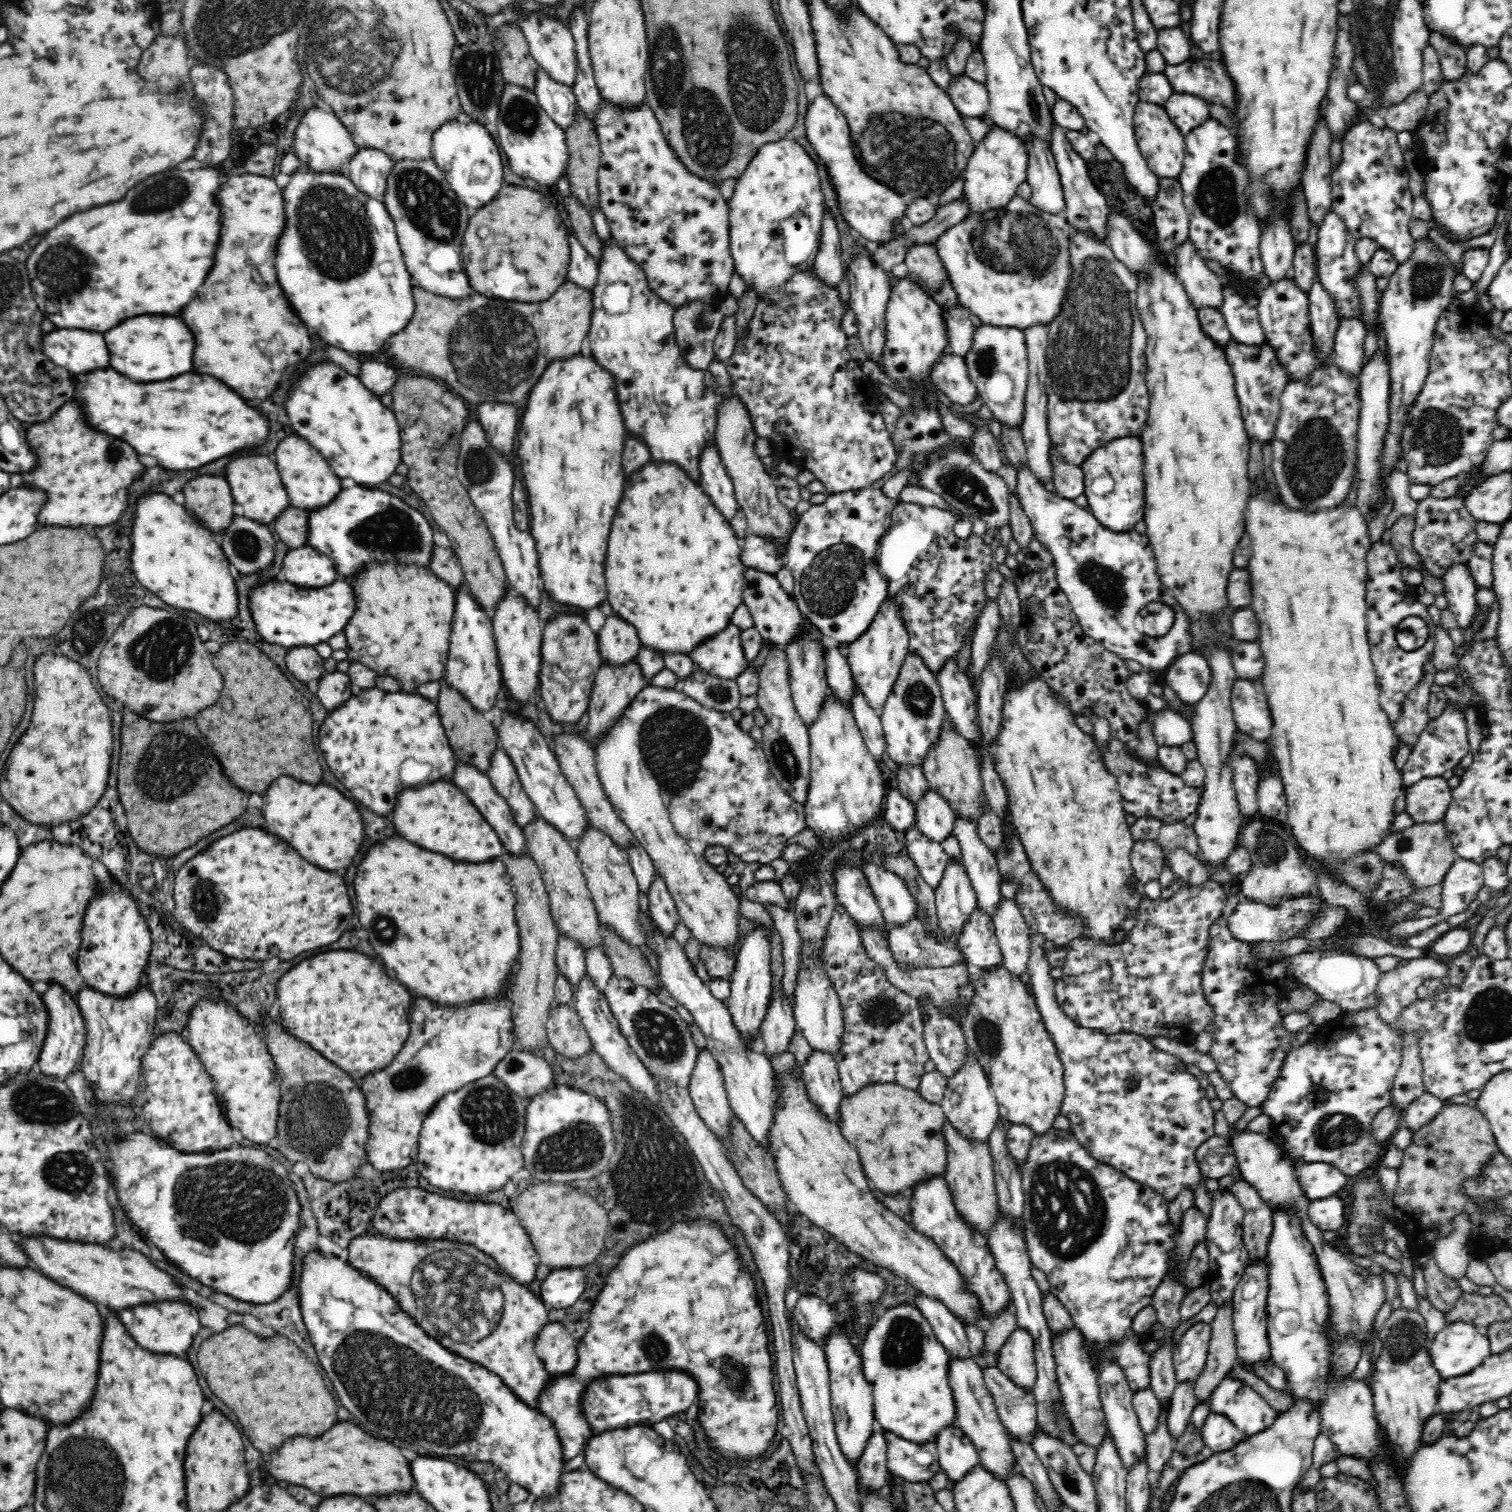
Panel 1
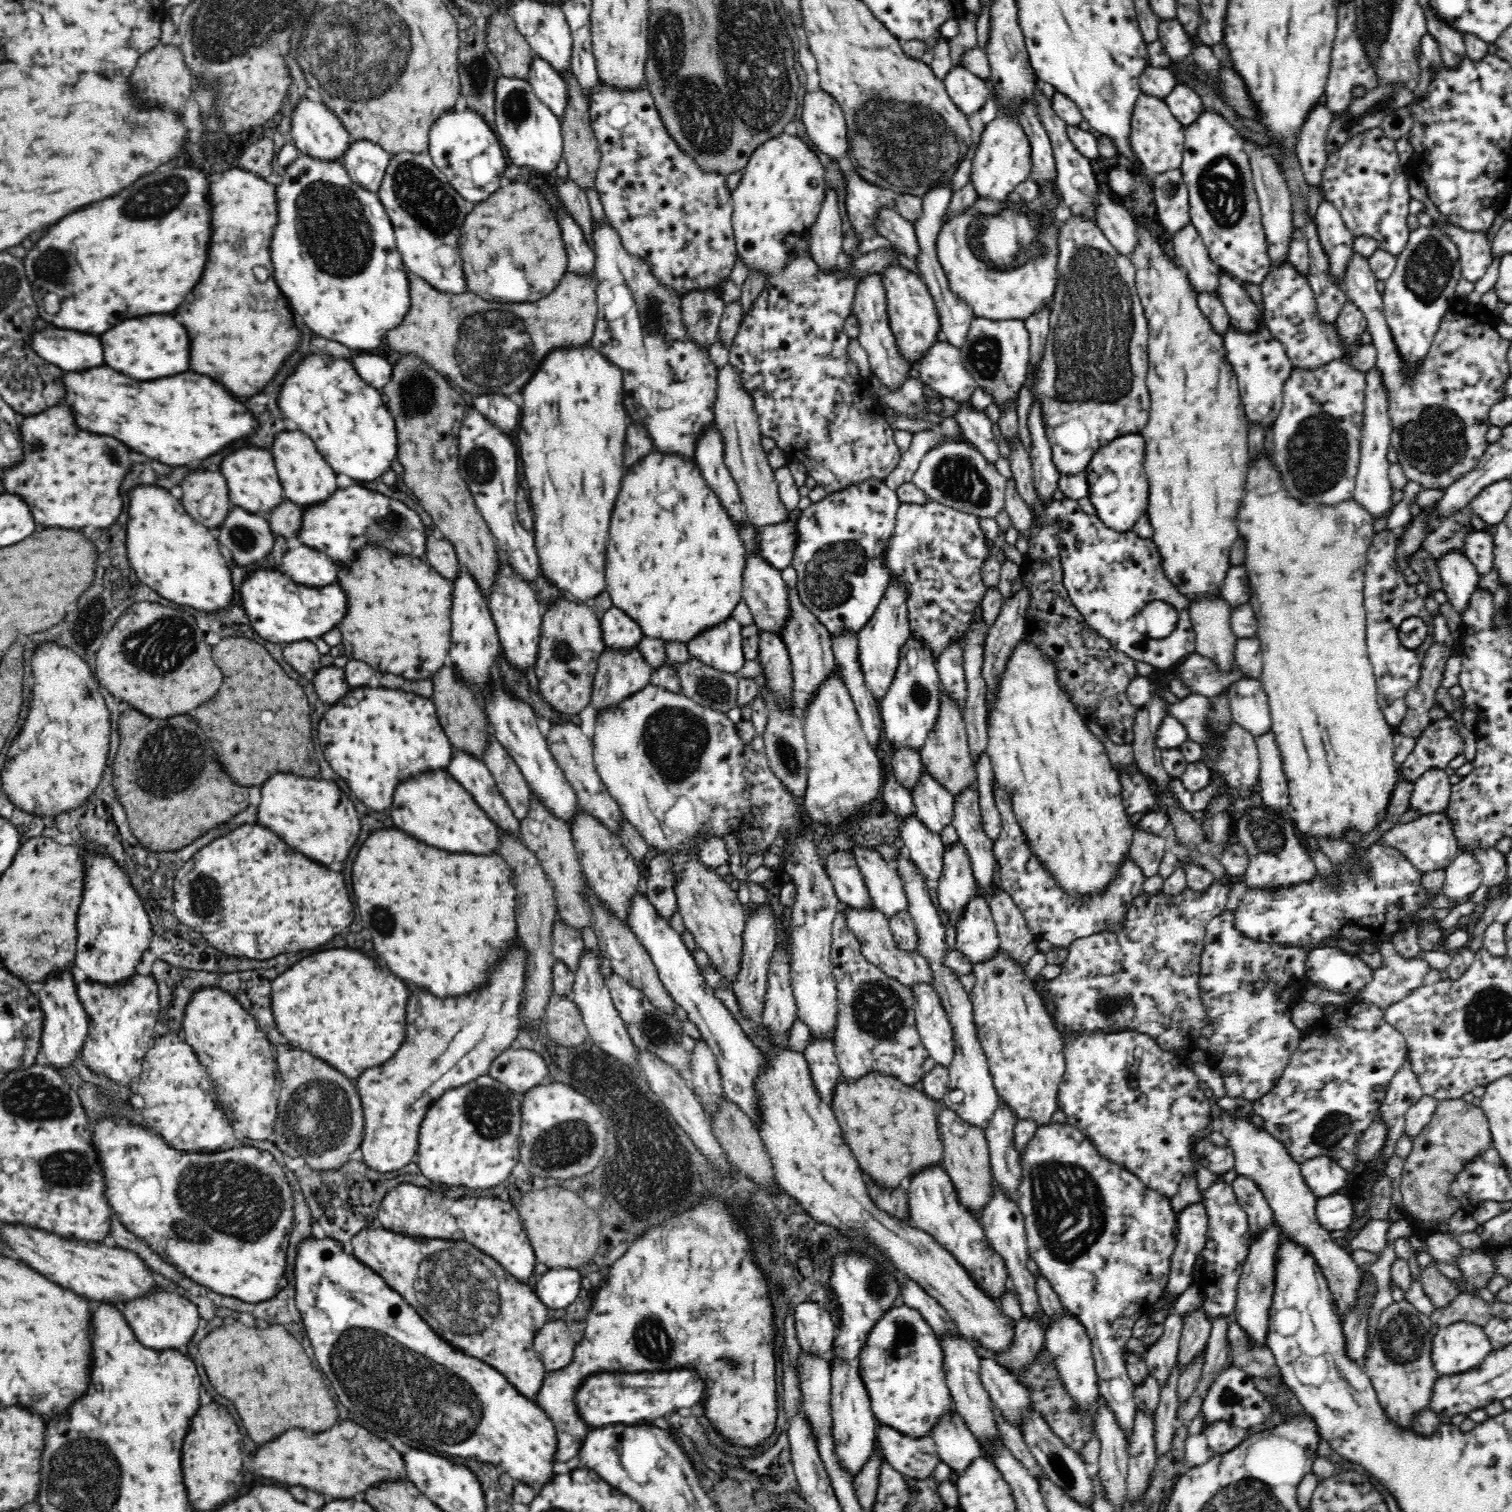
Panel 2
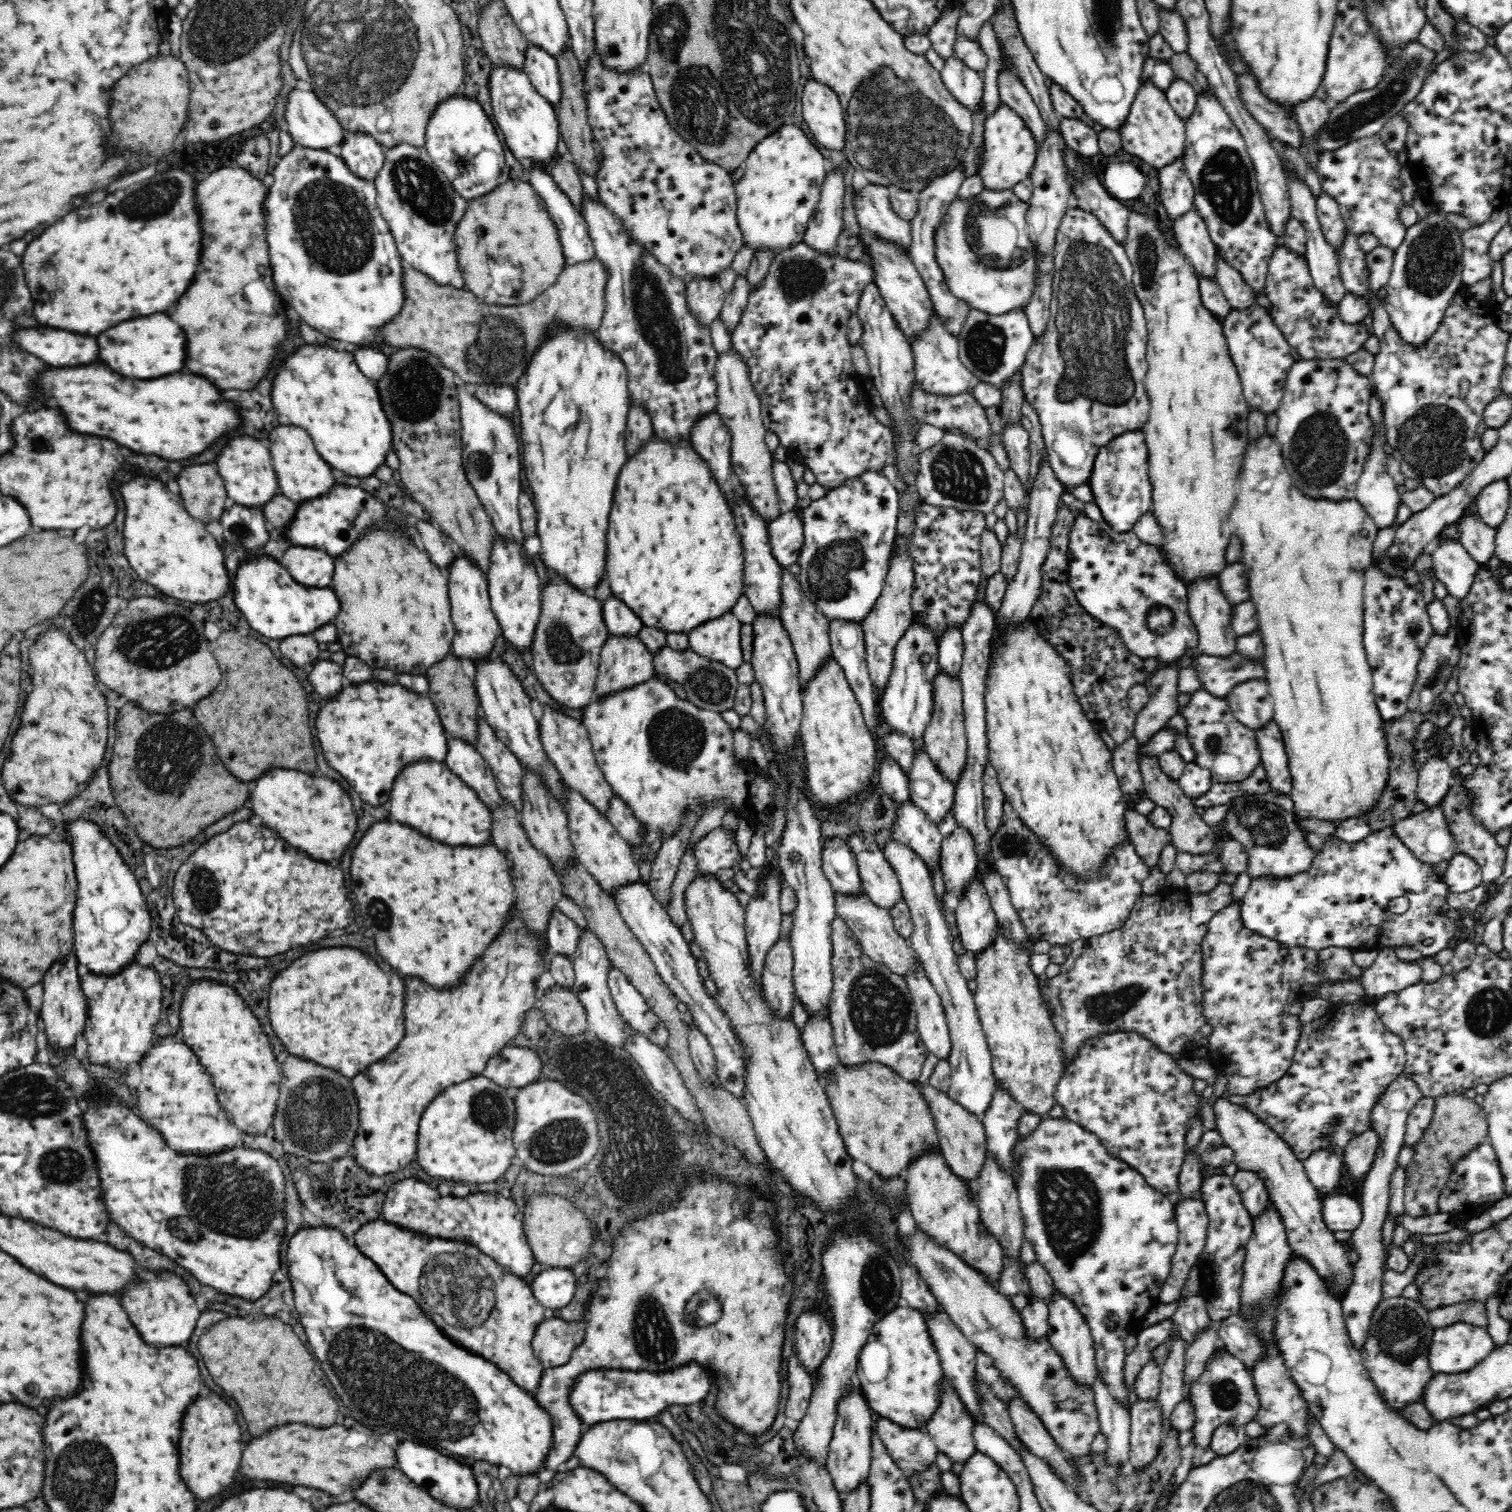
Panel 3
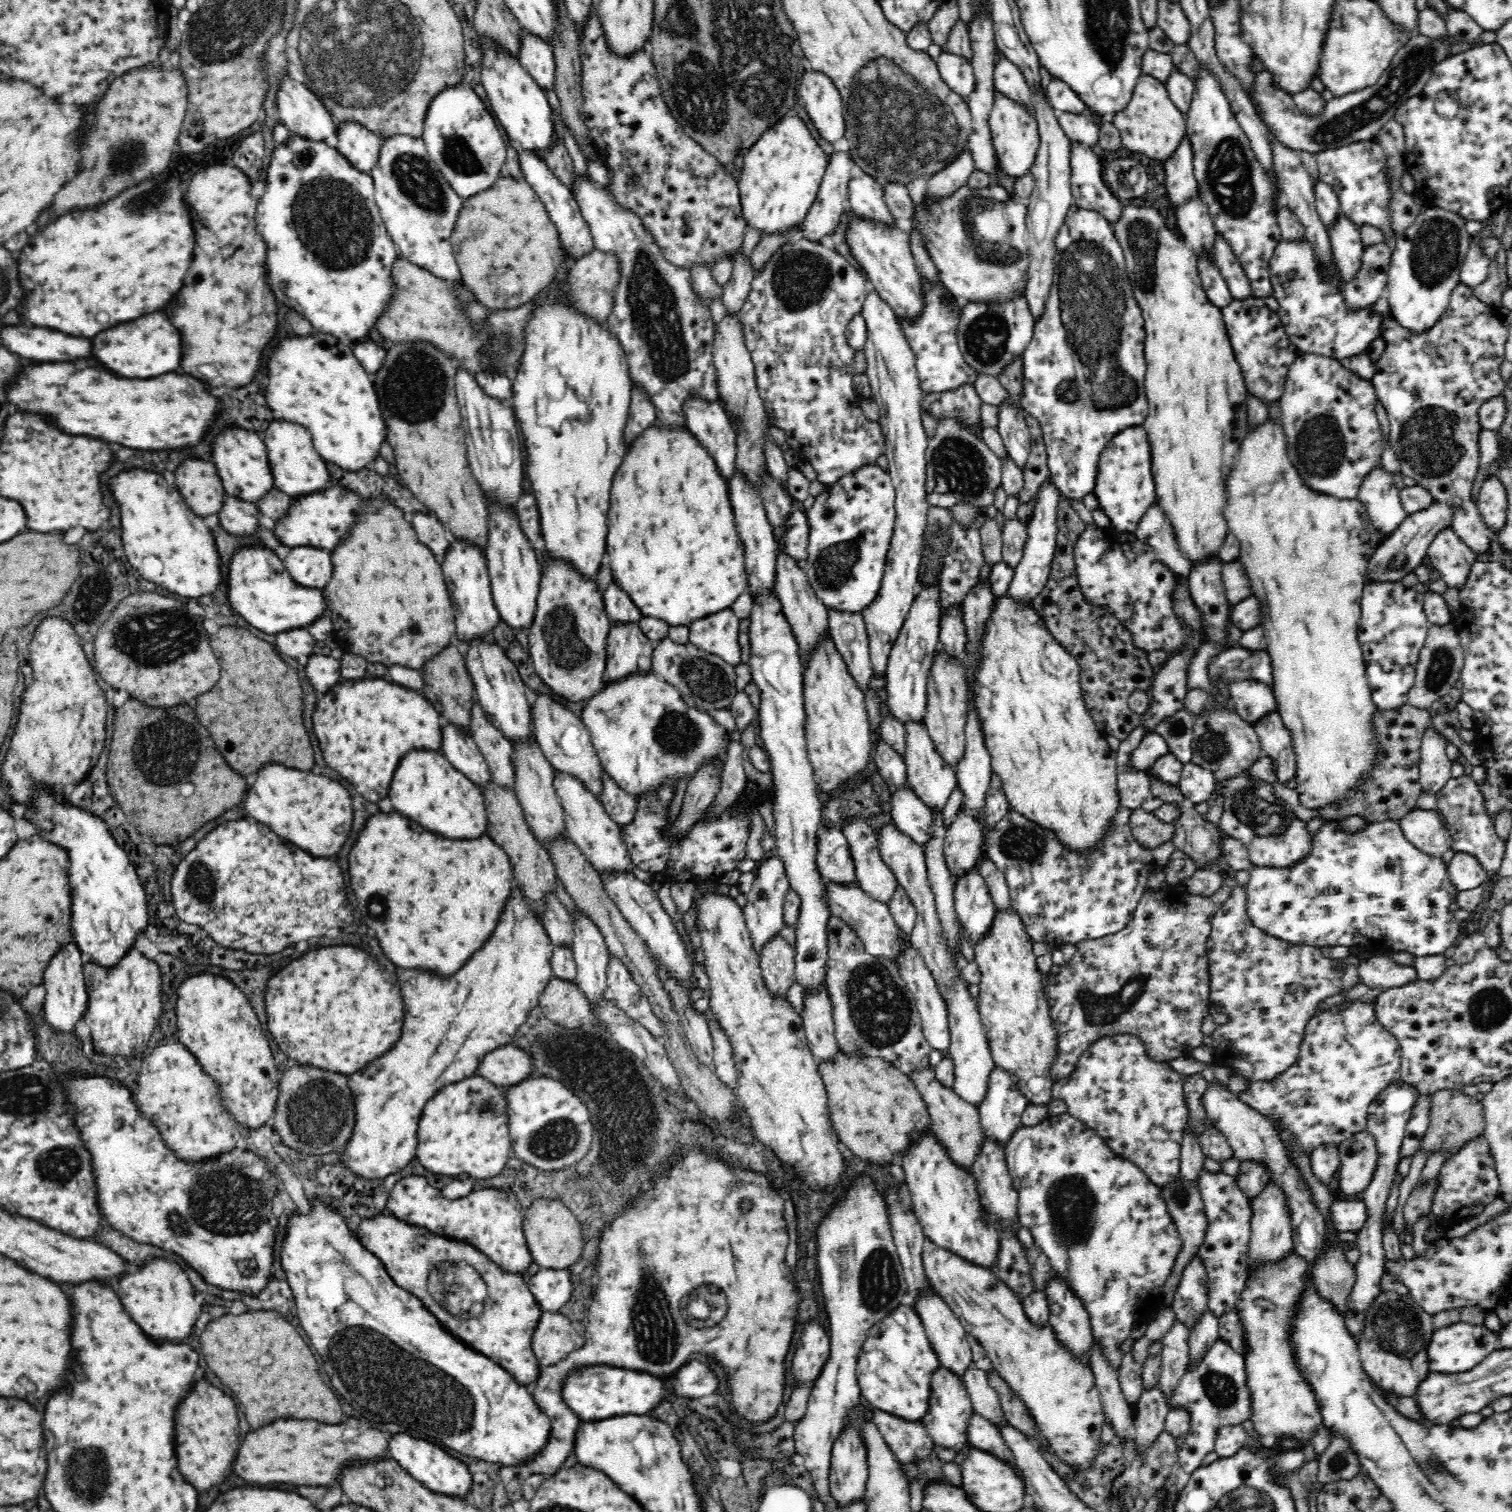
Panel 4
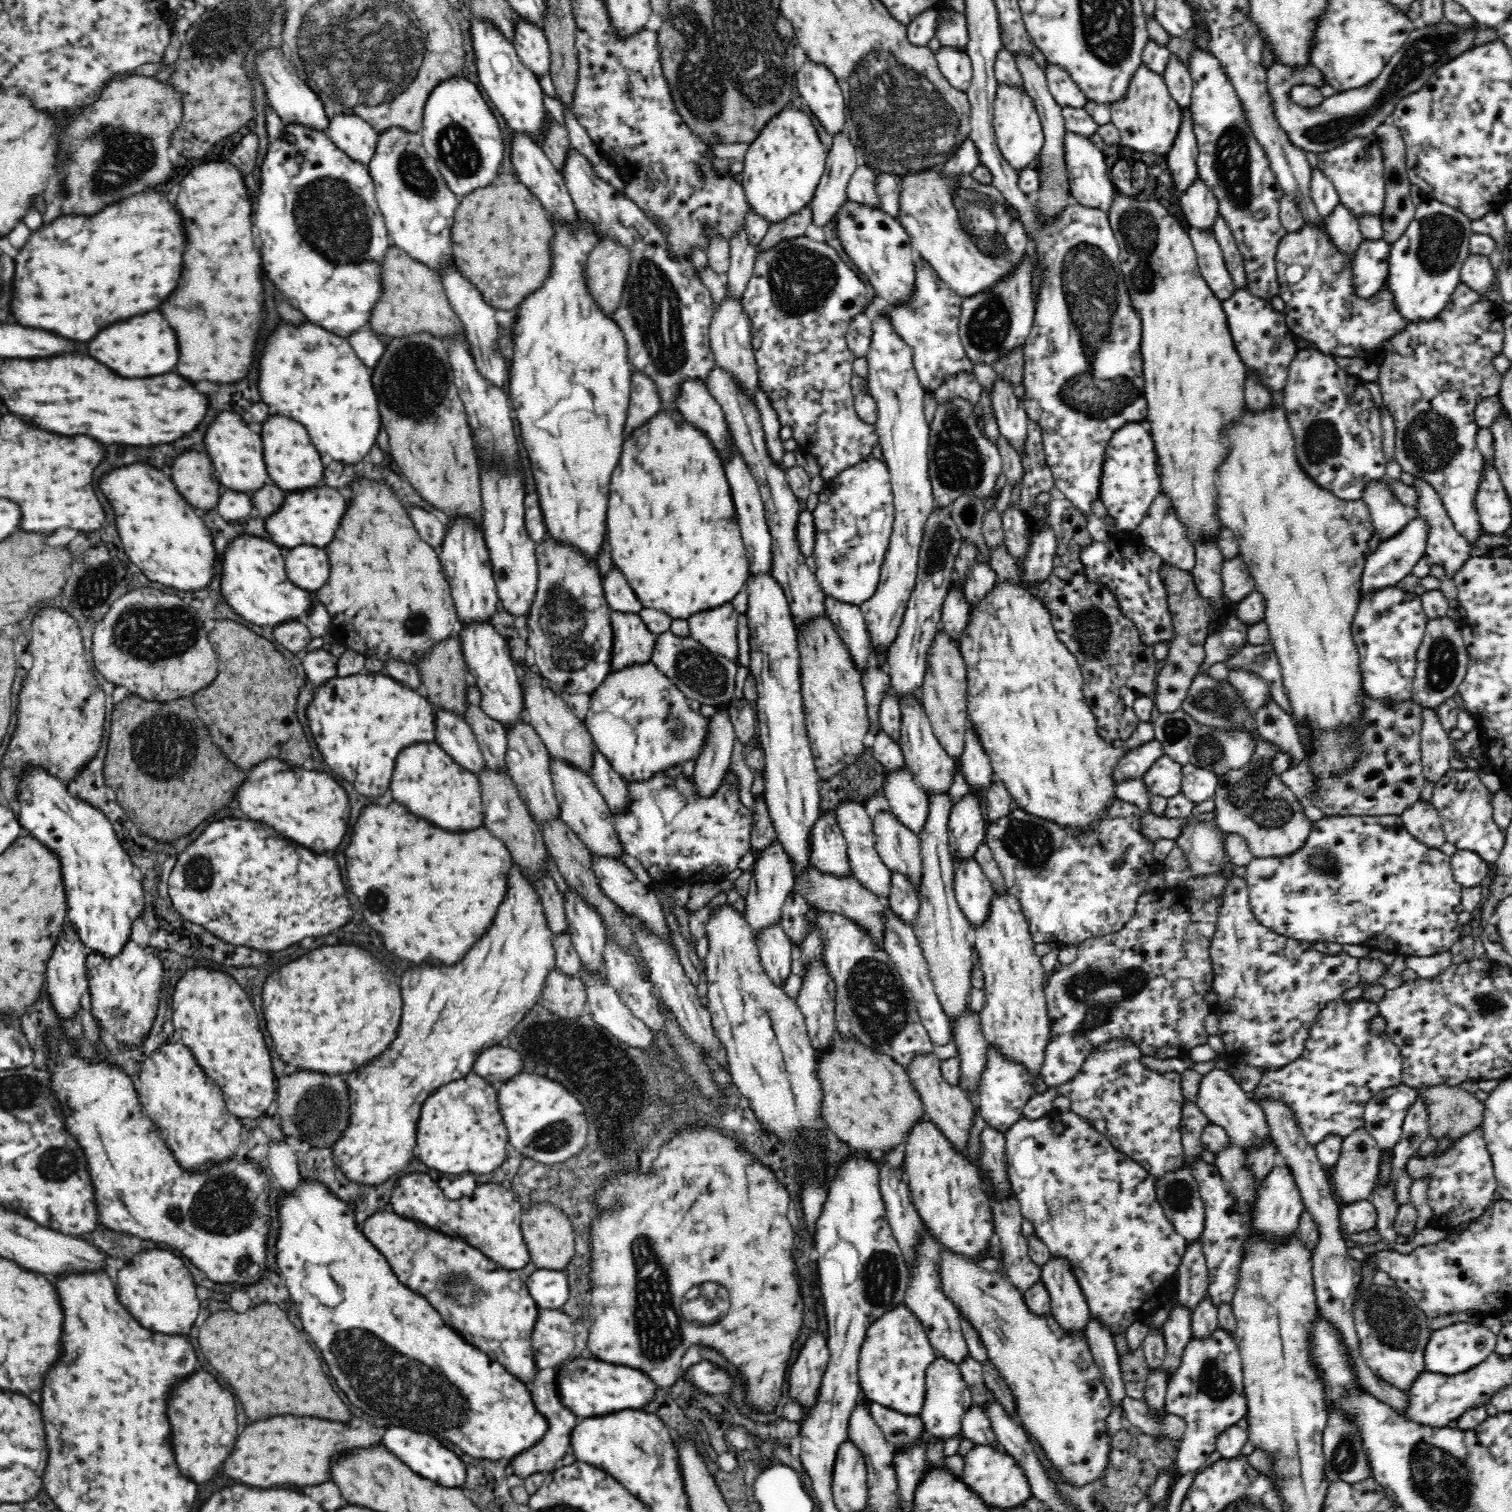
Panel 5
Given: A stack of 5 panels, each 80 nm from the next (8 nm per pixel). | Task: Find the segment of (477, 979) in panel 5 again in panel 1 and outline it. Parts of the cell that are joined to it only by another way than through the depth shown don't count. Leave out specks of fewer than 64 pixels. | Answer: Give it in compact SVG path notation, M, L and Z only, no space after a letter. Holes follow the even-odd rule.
M508 994L503 996L503 999L498 999L497 1001L486 1003L482 1001L481 1003L474 1003L473 1005L467 1006L466 1008L458 1007L444 1007L438 1006L438 1004L432 1004L428 998L416 998L414 1004L412 1004L412 1012L410 1012L410 1038L406 1040L404 1048L400 1050L400 1054L392 1060L392 1064L386 1068L386 1070L380 1070L380 1072L372 1072L368 1076L362 1078L362 1092L364 1096L368 1098L368 1112L370 1117L369 1124L369 1137L366 1146L367 1160L370 1162L371 1166L375 1170L398 1170L398 1168L406 1168L408 1164L414 1162L414 1158L418 1156L419 1150L419 1136L421 1131L421 1124L423 1123L426 1114L436 1106L436 1102L448 1094L448 1092L456 1092L458 1088L462 1088L465 1084L474 1082L475 1080L480 1080L485 1076L492 1075L493 1070L498 1067L498 1064L506 1058L506 1054L514 1049L515 1037L513 1036L513 1026L512 1017L510 1017L510 999Z

